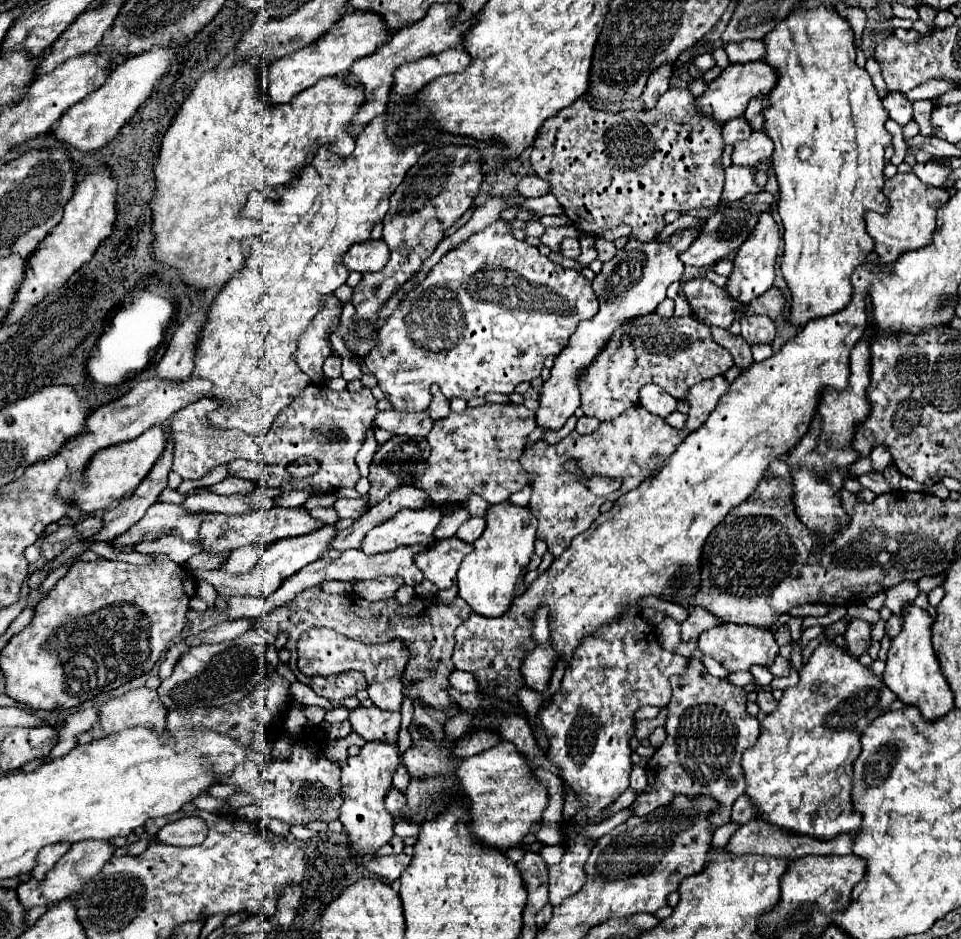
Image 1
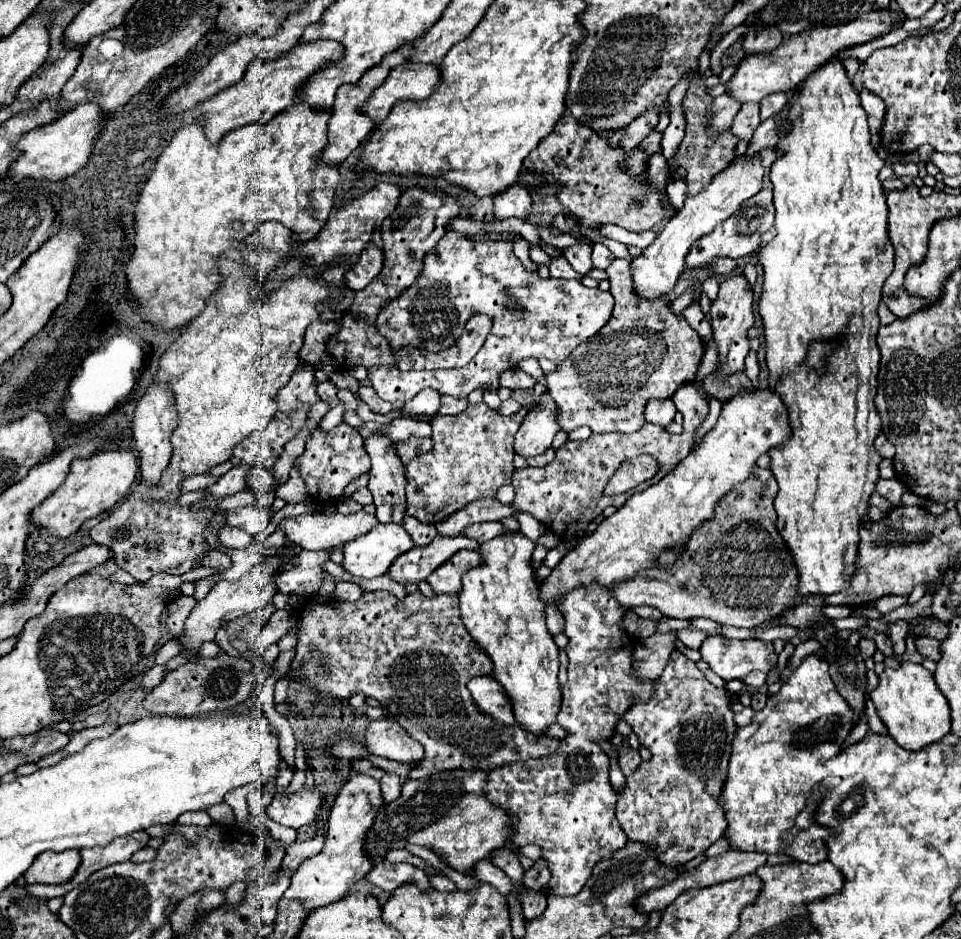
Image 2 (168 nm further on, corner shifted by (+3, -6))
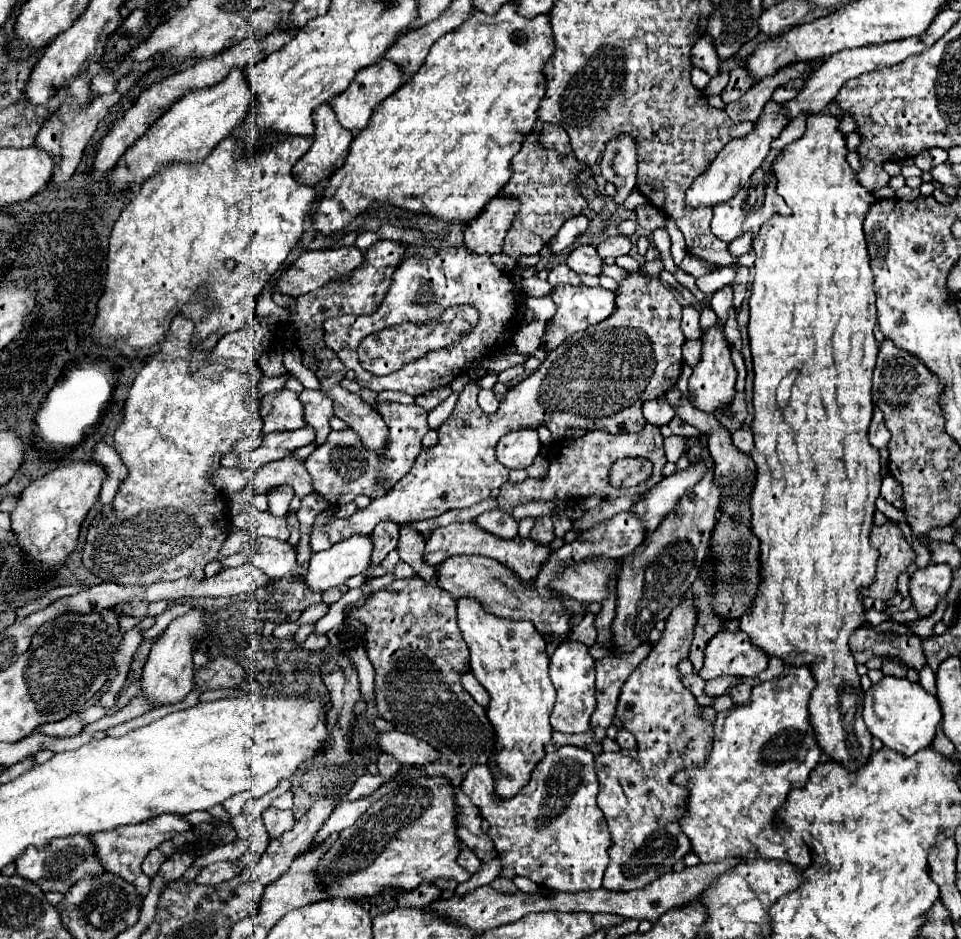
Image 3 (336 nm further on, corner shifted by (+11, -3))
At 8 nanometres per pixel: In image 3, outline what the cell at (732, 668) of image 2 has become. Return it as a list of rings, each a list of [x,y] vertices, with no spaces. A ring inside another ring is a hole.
[[[719,632],[715,634],[705,648],[705,664],[699,670],[699,676],[705,680],[737,674],[737,676],[757,676],[769,664],[769,656],[753,646],[745,632]]]

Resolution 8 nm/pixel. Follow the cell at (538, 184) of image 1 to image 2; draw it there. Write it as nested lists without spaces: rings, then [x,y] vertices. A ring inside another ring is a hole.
[[[513,185],[509,187],[509,191],[499,193],[495,199],[495,209],[493,209],[493,217],[497,221],[509,219],[509,217],[517,217],[517,219],[525,219],[527,215],[531,215],[531,195],[523,185]]]

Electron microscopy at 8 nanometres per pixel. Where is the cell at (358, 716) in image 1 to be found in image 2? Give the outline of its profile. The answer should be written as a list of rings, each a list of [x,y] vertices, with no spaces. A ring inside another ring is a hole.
[[[371,721],[367,729],[367,749],[373,755],[393,759],[399,763],[417,763],[423,759],[423,747],[419,741],[411,739],[405,729],[395,721]]]

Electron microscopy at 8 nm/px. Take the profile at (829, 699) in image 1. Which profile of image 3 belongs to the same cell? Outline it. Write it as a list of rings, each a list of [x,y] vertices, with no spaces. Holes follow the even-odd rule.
[[[787,666],[781,676],[757,684],[747,704],[731,708],[725,718],[723,714],[717,716],[713,750],[705,768],[691,768],[673,776],[673,782],[691,790],[681,828],[701,862],[743,856],[747,860],[785,860],[803,870],[809,868],[809,846],[799,834],[777,822],[777,814],[789,790],[807,784],[821,756],[809,722],[813,686],[809,666]]]

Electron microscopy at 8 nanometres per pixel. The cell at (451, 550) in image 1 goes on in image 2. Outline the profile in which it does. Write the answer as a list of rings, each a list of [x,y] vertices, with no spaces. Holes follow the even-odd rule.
[[[463,549],[461,553],[455,553],[455,557],[445,561],[445,565],[441,565],[441,569],[435,569],[427,577],[427,581],[435,593],[457,595],[461,591],[461,577],[477,565],[481,565],[479,553]]]

